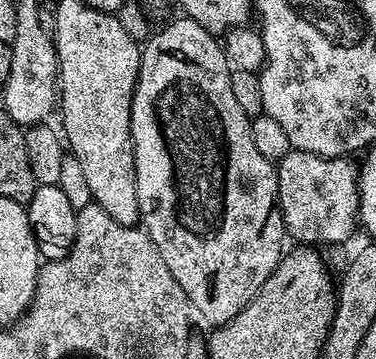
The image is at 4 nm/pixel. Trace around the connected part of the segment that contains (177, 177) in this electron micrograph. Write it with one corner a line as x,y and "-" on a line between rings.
179,17
173,23
168,23
160,32
153,34
143,44
140,52
140,68
138,69
138,81
132,98
132,112
130,113
130,133
132,134
132,148
134,149
134,173
136,174
136,192
138,193
138,209
140,210
140,223
143,230
154,241
158,253
162,253
162,261
166,261
166,269
174,273
174,281
182,285
182,293
186,293
189,304
197,316
200,315
208,323
213,323
213,328
219,329
228,323
266,285
266,277
274,273
282,256
285,254
284,239
286,232
280,202
278,201
278,181
276,180
276,168
273,160
262,157
258,149
254,149
254,137
252,136
252,119
246,113
242,113
234,92
230,90
230,77
232,71
223,46
218,42
217,36
208,31
202,25
187,17

